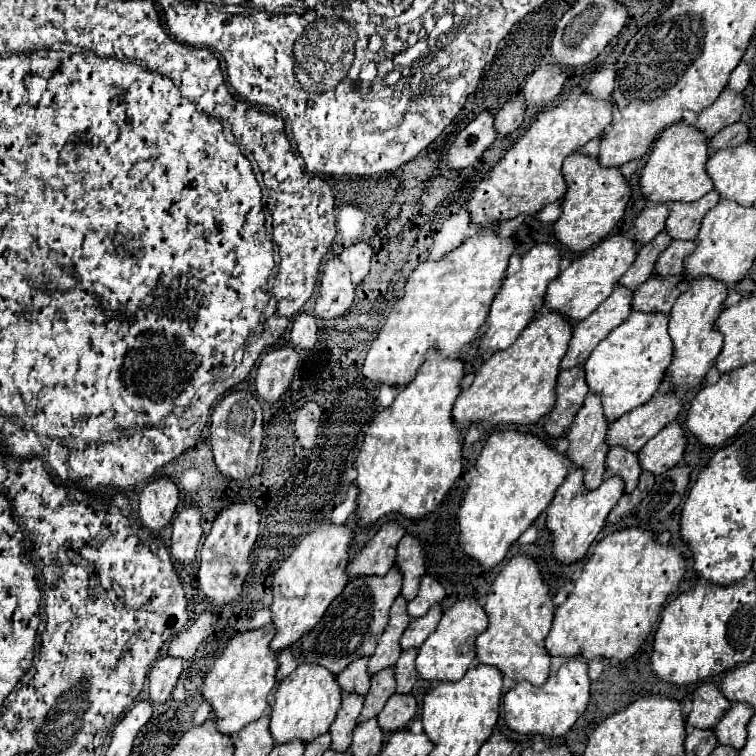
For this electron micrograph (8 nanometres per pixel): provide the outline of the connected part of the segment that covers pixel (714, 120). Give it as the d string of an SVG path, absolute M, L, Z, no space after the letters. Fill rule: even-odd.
M725 90L709 108L705 108L699 118L695 120L695 126L703 130L707 136L715 136L721 128L739 122L741 114L745 112L745 98L741 92Z

